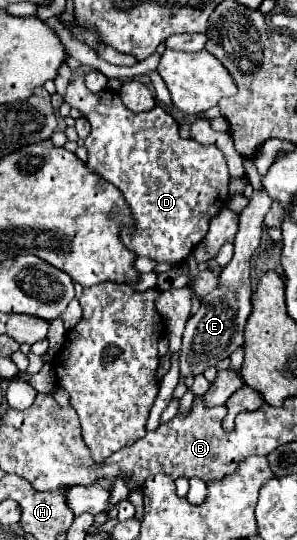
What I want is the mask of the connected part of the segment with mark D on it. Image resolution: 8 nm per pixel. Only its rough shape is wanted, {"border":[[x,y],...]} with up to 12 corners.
{"border":[[117,92],[65,102],[87,166],[115,184],[137,256],[183,262],[227,206],[223,152]]}

